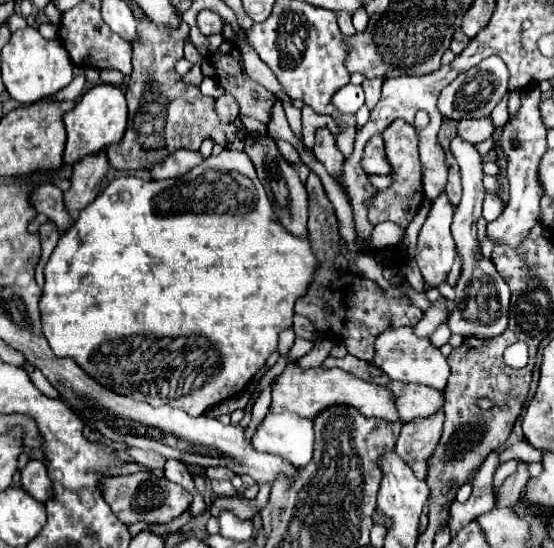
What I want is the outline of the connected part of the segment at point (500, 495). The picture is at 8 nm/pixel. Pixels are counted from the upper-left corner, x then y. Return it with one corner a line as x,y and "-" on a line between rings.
519,462
517,470
513,476
509,476
505,480
505,484
501,488
495,490
495,500
497,500
497,506
511,506
515,508
517,506
517,500
519,500
519,492
521,492
521,486
529,480
529,470
527,470
529,464
525,462

